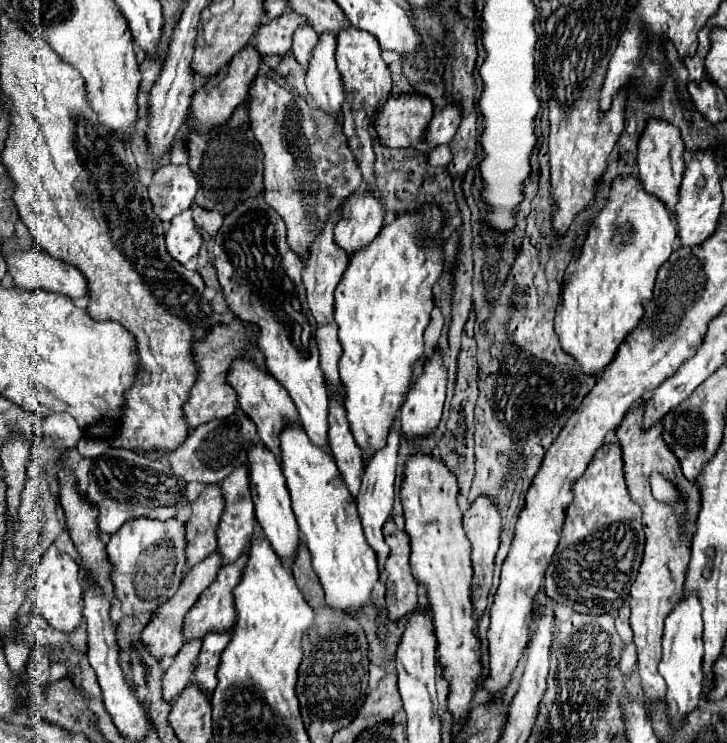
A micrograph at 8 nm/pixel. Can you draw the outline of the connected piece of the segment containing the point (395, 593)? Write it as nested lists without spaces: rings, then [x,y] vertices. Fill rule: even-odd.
[[[391,519],[383,525],[383,535],[385,535],[387,545],[391,547],[389,559],[385,563],[385,569],[389,573],[389,579],[387,579],[387,613],[389,613],[389,619],[397,621],[403,615],[409,615],[415,611],[419,583],[411,575],[411,567],[409,567],[409,535],[403,529],[399,529]]]

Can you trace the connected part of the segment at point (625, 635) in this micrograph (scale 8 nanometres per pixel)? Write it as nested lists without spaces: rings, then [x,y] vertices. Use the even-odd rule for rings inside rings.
[[[625,603],[620,609],[619,614],[615,620],[615,628],[623,640],[624,643],[630,643],[633,641],[633,632],[629,625],[630,617],[630,606],[628,603]]]

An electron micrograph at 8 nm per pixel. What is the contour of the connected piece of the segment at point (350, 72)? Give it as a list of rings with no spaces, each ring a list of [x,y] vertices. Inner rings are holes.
[[[345,27],[337,33],[337,51],[335,59],[339,65],[343,89],[345,89],[345,103],[343,103],[343,133],[349,141],[349,149],[353,151],[353,157],[357,157],[359,171],[363,175],[363,187],[375,189],[375,173],[373,173],[373,117],[377,115],[377,109],[381,103],[387,101],[391,95],[391,73],[389,67],[381,59],[379,41],[369,35],[361,33],[353,27]]]

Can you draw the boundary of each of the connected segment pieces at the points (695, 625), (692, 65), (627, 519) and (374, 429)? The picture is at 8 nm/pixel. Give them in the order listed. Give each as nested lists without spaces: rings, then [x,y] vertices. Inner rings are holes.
[[[695,593],[683,595],[673,611],[665,619],[663,633],[663,659],[659,663],[659,673],[667,683],[667,715],[673,725],[681,725],[683,717],[689,715],[701,701],[703,687],[703,619],[701,619],[701,603]]]
[[[701,35],[699,41],[701,41],[701,45],[699,45],[695,57],[687,57],[687,59],[683,61],[683,65],[685,65],[687,71],[689,71],[689,79],[687,79],[687,81],[701,81],[701,79],[703,79],[703,63],[705,63],[705,55],[707,55],[709,47],[707,47],[707,37]]]
[[[603,445],[593,455],[585,473],[573,483],[573,501],[565,509],[561,539],[545,571],[547,597],[581,615],[605,615],[619,609],[641,565],[643,537],[641,513],[629,501],[623,477],[621,447]]]
[[[351,193],[345,199],[343,217],[335,227],[337,245],[351,257],[335,289],[335,321],[343,349],[339,375],[345,387],[347,421],[365,465],[385,447],[389,427],[405,403],[415,363],[425,353],[423,331],[429,325],[429,313],[433,309],[431,289],[443,271],[443,251],[437,239],[443,227],[439,207],[425,205],[417,215],[399,215],[391,225],[381,229],[383,215],[383,201],[375,193]],[[417,237],[427,239],[429,245],[419,247],[415,243]]]

